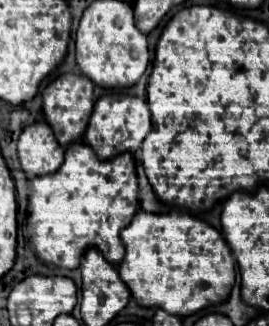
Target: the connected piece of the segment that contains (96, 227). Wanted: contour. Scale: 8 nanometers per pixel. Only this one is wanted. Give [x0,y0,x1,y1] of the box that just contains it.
[27,142,139,268]

